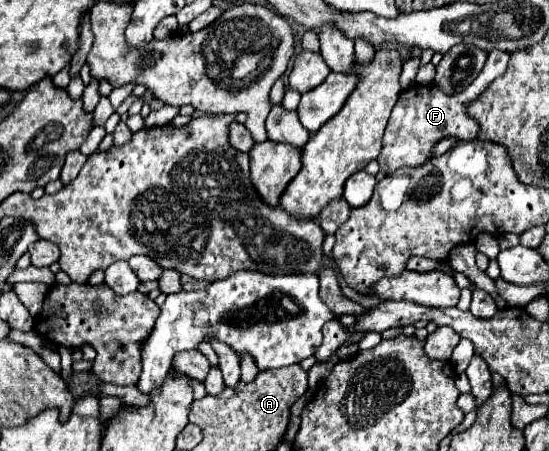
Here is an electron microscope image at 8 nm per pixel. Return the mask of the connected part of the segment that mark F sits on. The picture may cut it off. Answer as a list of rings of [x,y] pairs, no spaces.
[[[492,50],[488,54],[486,64],[484,64],[482,72],[478,74],[478,78],[464,92],[454,94],[454,96],[446,96],[434,84],[426,84],[426,86],[416,84],[416,86],[404,90],[392,110],[392,116],[390,116],[386,132],[384,132],[382,152],[378,156],[380,172],[392,174],[402,166],[420,166],[422,162],[432,158],[432,146],[440,138],[446,138],[446,136],[454,136],[458,140],[476,138],[480,132],[480,124],[474,118],[468,118],[468,104],[474,102],[476,98],[480,98],[482,90],[486,90],[492,84],[492,80],[496,80],[500,74],[504,74],[504,70],[508,68],[508,58],[510,56],[500,50]]]

